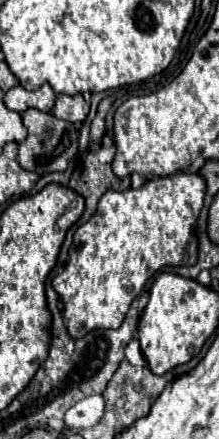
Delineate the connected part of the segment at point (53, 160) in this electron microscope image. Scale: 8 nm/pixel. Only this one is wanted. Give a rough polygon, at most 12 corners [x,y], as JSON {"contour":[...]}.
{"contour":[[38,109],[22,113],[28,137],[18,163],[46,175],[66,171],[78,129]]}

